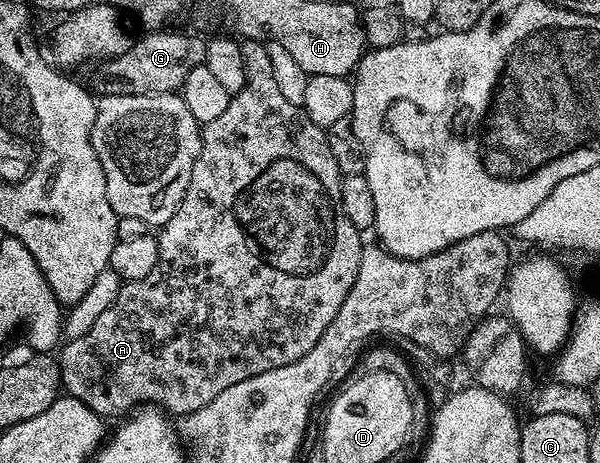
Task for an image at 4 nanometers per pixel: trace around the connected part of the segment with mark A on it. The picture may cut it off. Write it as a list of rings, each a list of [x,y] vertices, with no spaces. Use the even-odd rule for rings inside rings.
[[[257,38],[245,39],[240,54],[244,56],[246,83],[244,88],[240,88],[240,92],[230,95],[228,108],[217,120],[202,126],[202,147],[196,156],[196,164],[192,164],[192,180],[188,180],[188,188],[176,212],[172,212],[170,219],[156,234],[156,268],[152,268],[152,272],[148,272],[144,280],[132,280],[123,284],[112,308],[104,311],[84,336],[69,339],[65,343],[67,346],[61,347],[62,354],[57,355],[58,367],[62,373],[62,390],[69,397],[88,404],[88,408],[100,415],[126,416],[139,408],[157,408],[170,416],[191,414],[196,412],[196,408],[204,408],[204,404],[212,404],[212,400],[216,400],[216,396],[220,396],[224,388],[232,388],[232,384],[240,384],[240,380],[248,380],[252,376],[260,376],[260,372],[272,372],[272,368],[284,368],[284,364],[300,360],[304,352],[312,352],[312,344],[316,344],[316,340],[324,336],[328,324],[336,320],[336,312],[340,312],[344,296],[348,296],[356,281],[364,239],[352,220],[344,216],[344,175],[336,164],[336,156],[332,156],[332,148],[326,139],[327,131],[316,125],[301,106],[292,104],[281,94],[276,76],[272,76],[272,60],[268,57],[265,41]]]

